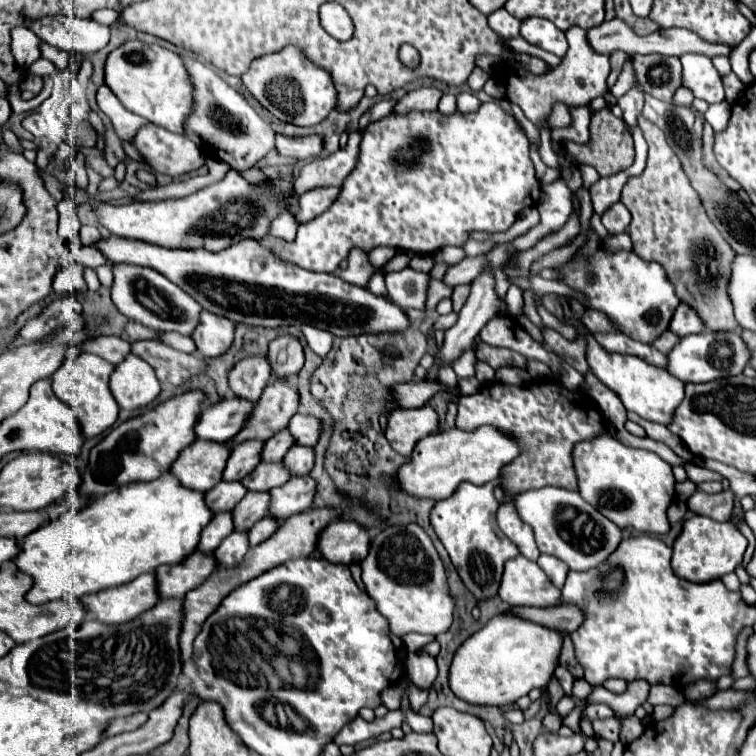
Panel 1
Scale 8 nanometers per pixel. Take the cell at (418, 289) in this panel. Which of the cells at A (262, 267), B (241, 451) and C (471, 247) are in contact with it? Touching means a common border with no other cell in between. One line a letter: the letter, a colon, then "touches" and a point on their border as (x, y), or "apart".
A: touches (395, 303)
B: apart
C: apart

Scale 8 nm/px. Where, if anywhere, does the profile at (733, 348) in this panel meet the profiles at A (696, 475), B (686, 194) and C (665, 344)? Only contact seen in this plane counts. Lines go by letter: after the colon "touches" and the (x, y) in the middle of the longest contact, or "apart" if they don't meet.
A: apart
B: touches (721, 330)
C: touches (673, 347)

